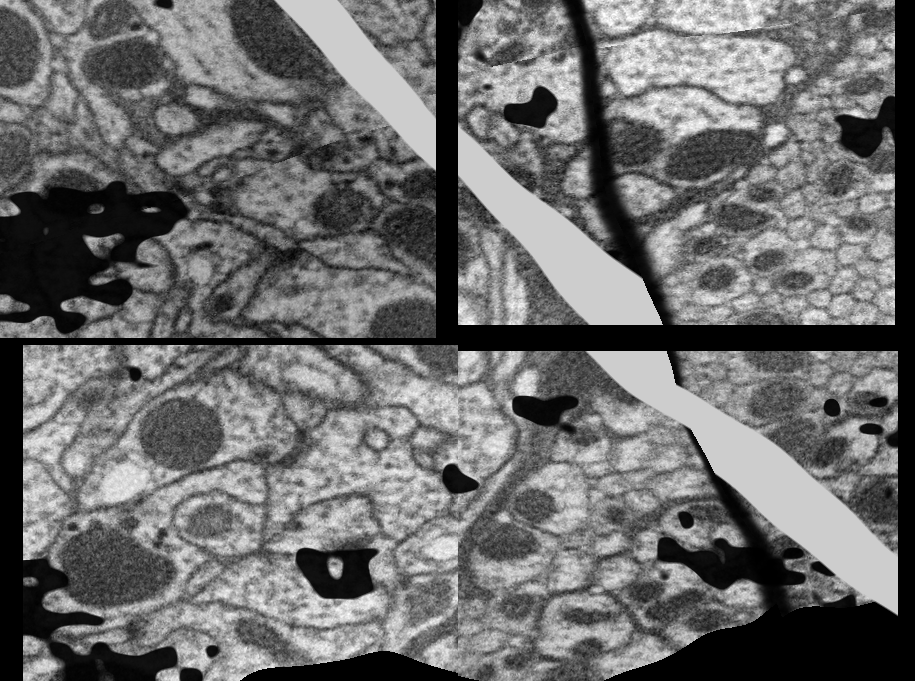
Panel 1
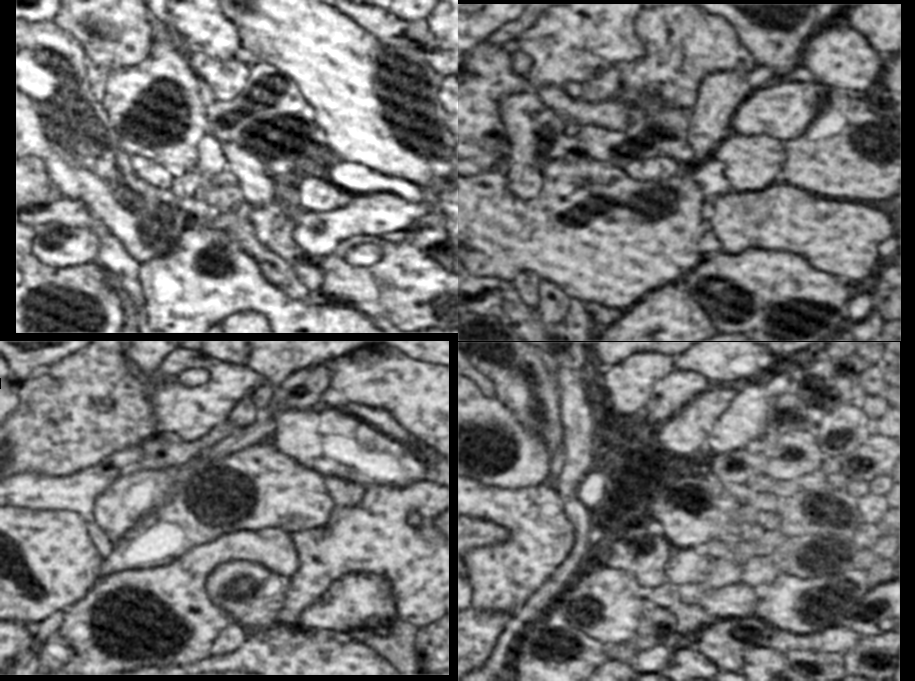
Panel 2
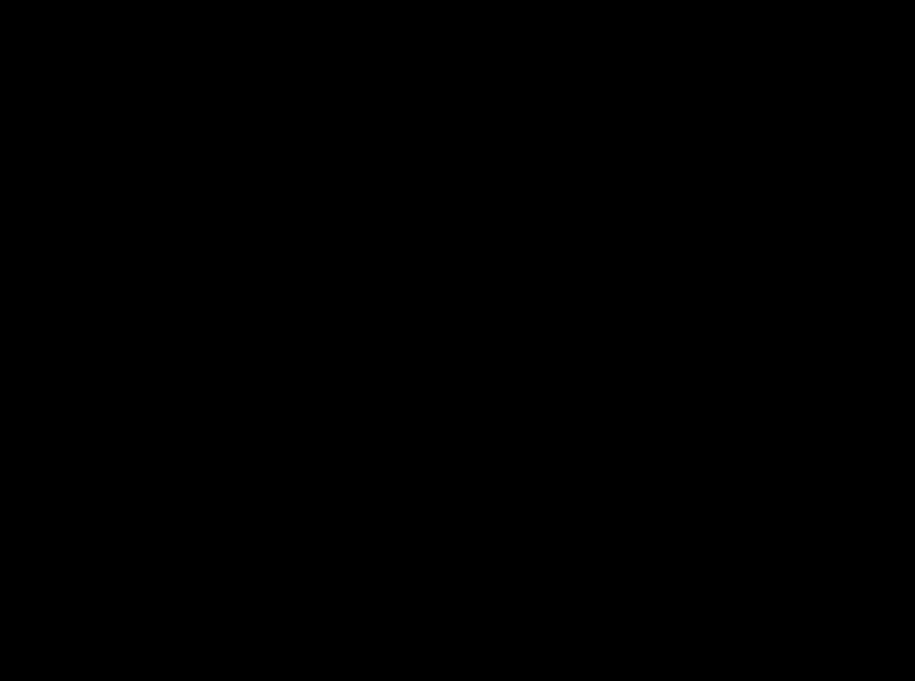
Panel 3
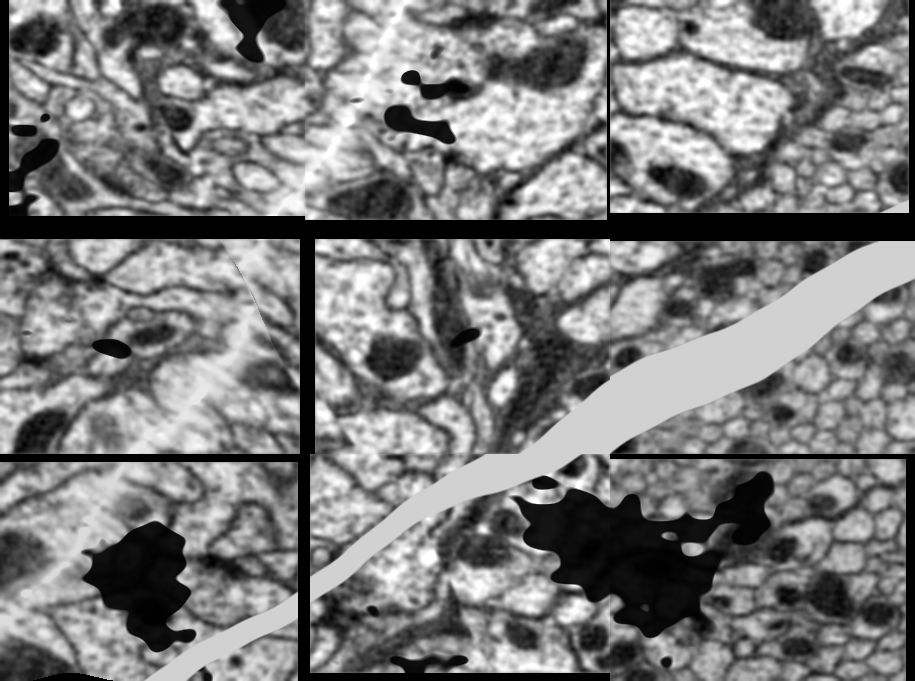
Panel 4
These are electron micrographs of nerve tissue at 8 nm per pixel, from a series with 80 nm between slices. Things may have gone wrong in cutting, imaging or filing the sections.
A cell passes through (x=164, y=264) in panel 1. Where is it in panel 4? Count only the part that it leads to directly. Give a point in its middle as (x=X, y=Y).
(x=98, y=251)

